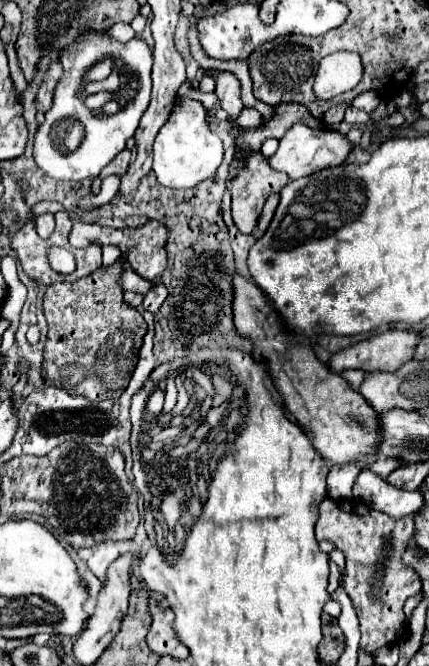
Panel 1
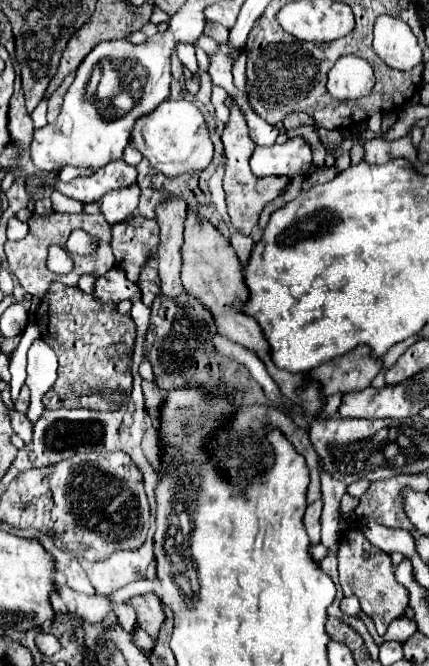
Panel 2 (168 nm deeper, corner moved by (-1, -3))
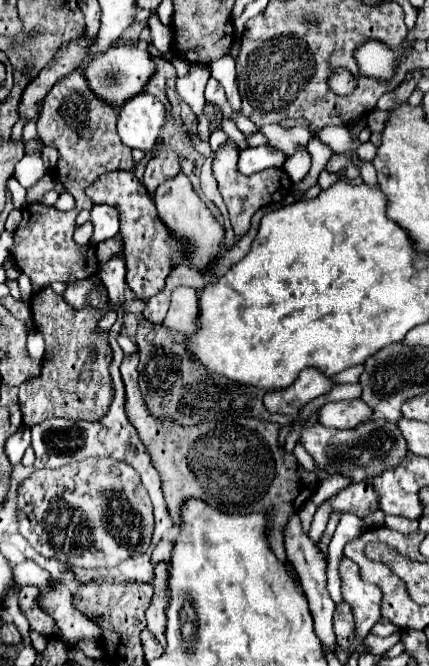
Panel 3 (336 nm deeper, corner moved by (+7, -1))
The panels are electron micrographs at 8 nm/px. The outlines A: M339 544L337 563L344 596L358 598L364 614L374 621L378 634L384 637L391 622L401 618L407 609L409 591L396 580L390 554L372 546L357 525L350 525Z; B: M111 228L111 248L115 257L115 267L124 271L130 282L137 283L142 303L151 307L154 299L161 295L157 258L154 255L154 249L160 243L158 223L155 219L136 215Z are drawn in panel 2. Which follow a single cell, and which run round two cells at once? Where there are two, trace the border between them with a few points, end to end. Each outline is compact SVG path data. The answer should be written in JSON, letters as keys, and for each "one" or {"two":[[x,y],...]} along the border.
{"A":"one","B":{"two":[[153,254],[143,264],[137,282]]}}

